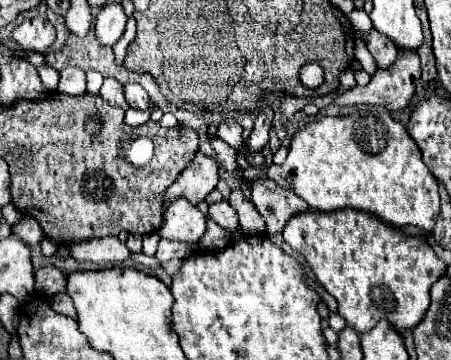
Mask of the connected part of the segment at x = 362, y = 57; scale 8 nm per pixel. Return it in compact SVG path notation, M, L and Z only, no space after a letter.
M359 38L355 39L354 53L356 61L358 61L362 68L372 76L377 71L374 59L370 52L368 52L366 44L360 42Z

